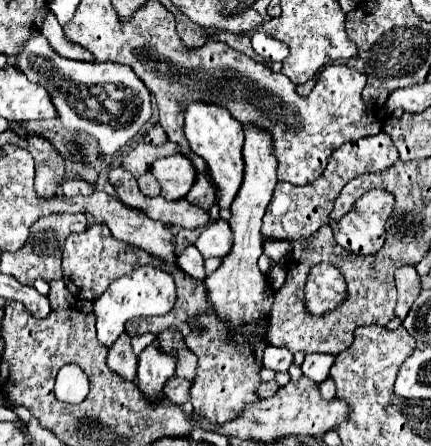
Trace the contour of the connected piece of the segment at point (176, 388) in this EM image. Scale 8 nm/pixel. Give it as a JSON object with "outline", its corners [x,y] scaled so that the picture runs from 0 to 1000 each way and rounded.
{"outline":[[[394,848],[381,865],[381,888],[399,901],[399,906],[427,906],[441,892],[441,857],[427,848]]]}

